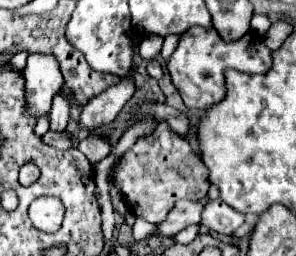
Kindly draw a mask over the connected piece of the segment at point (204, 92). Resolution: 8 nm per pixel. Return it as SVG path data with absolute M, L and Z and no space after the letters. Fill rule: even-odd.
M192 27L184 35L180 35L176 51L168 59L168 73L172 75L174 87L180 91L184 103L190 109L206 109L218 101L222 101L224 89L224 71L234 67L246 73L266 73L270 69L270 49L264 45L260 35L246 33L238 41L224 41L220 39L214 27Z

